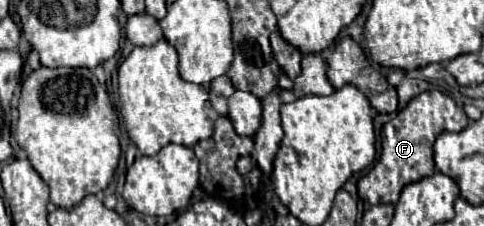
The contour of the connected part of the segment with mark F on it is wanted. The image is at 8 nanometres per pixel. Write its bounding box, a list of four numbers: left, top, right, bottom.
[358,91,468,205]

